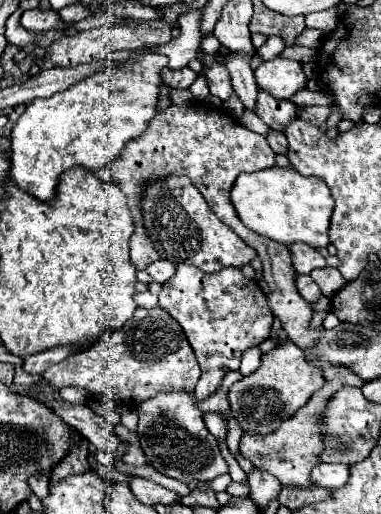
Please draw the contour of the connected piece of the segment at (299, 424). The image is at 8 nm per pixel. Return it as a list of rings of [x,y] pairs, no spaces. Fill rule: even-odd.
[[[328,367],[324,369],[324,387],[312,395],[312,399],[288,421],[282,423],[282,427],[270,435],[242,435],[240,439],[240,453],[250,459],[256,467],[270,471],[282,485],[290,485],[290,487],[312,487],[310,481],[310,471],[320,463],[318,455],[324,449],[322,443],[322,435],[320,435],[320,421],[322,421],[322,413],[324,413],[324,405],[330,399],[332,393],[336,393],[338,389],[342,389],[344,385],[354,385],[360,387],[364,381],[360,377],[356,377],[350,369],[346,367]]]

